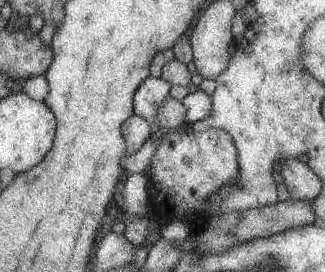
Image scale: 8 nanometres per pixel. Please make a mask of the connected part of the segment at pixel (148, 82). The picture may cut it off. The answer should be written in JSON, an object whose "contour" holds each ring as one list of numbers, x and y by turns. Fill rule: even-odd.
{"contour":[[149,75,139,85,132,100,133,115,147,120,158,111,158,106,164,102,166,94,172,89,172,84,162,78]]}

